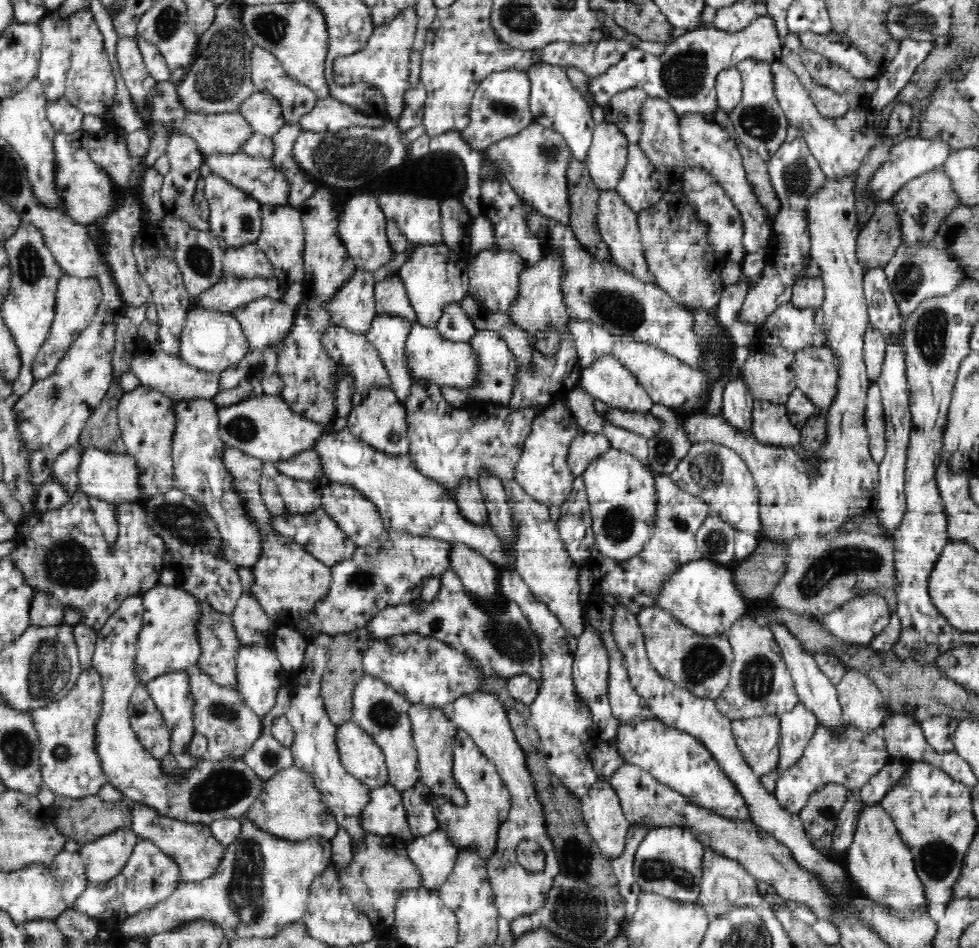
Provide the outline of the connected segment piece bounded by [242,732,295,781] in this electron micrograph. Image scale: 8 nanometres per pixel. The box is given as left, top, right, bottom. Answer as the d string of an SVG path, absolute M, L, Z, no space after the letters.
M262 732L242 759L262 781L295 764L291 748L278 742L270 732Z

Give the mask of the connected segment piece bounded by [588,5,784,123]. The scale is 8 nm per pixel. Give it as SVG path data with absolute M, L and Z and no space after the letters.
M706 5L702 9L700 28L686 32L684 28L672 30L670 46L663 42L640 40L635 34L624 32L621 26L604 16L604 27L612 39L622 39L636 48L629 49L621 59L606 72L588 77L588 90L594 104L607 107L611 98L621 89L643 88L647 97L656 97L670 104L678 115L683 113L703 113L712 123L715 122L715 110L718 108L715 91L716 77L720 71L734 69L736 64L749 59L764 62L776 62L781 55L783 41L780 41L779 29L770 15L753 20L746 28L738 32L726 32L712 25L717 9Z

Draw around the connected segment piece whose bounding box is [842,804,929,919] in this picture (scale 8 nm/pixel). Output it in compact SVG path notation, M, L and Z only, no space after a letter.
M874 804L862 810L852 845L842 860L861 894L884 907L895 919L914 919L928 915L924 883L916 874L914 857L904 845L882 804Z

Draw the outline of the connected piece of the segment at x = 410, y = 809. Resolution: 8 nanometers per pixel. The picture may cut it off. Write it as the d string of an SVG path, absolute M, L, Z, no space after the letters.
M421 780L416 782L415 787L402 792L408 826L415 838L427 836L435 832L439 826L434 815L432 796L433 793L421 783Z

